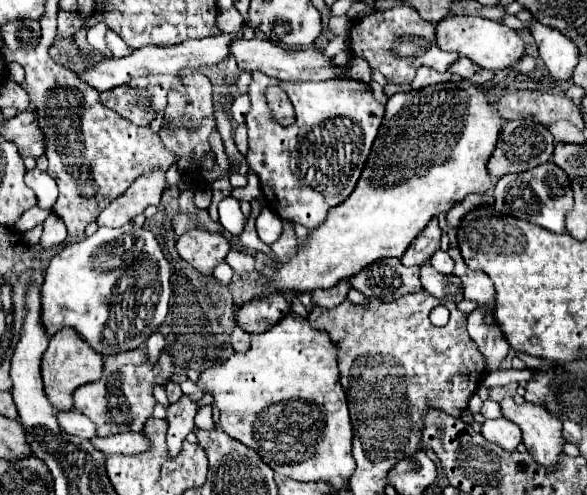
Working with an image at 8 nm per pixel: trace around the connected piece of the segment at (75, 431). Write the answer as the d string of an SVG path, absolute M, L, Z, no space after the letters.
M56 410L56 420L62 432L80 436L80 438L94 438L96 428L94 422L90 422L86 416L82 416L76 410Z

